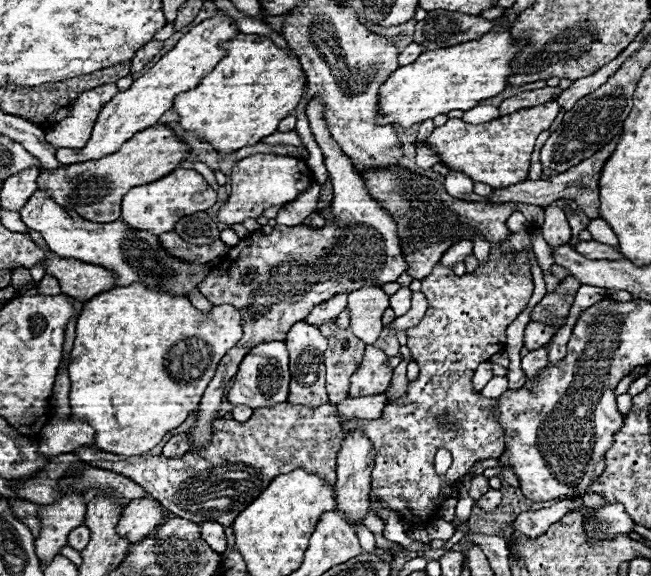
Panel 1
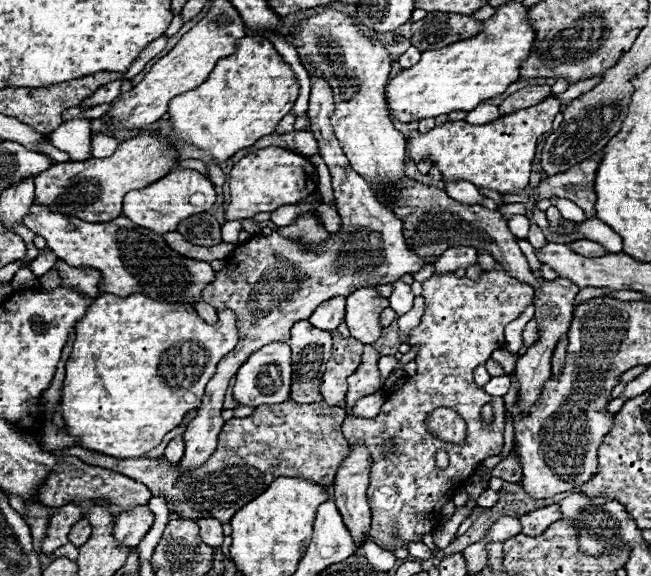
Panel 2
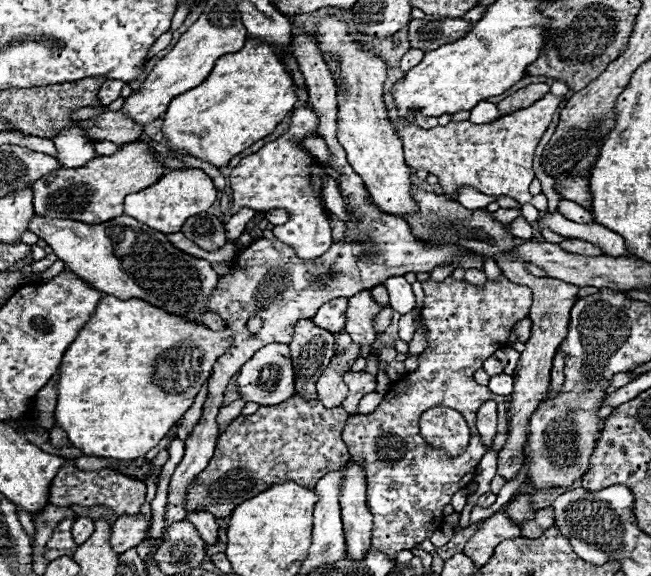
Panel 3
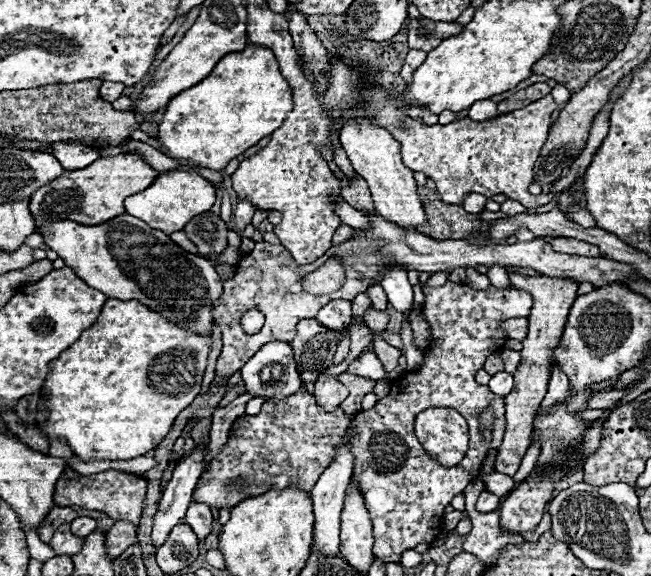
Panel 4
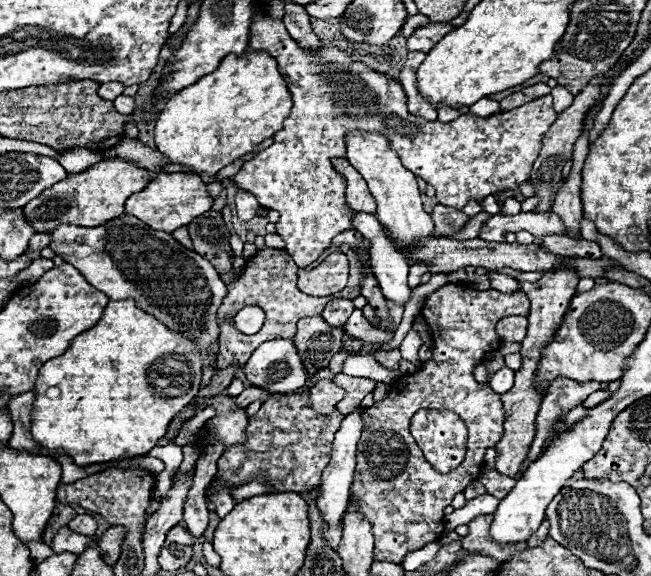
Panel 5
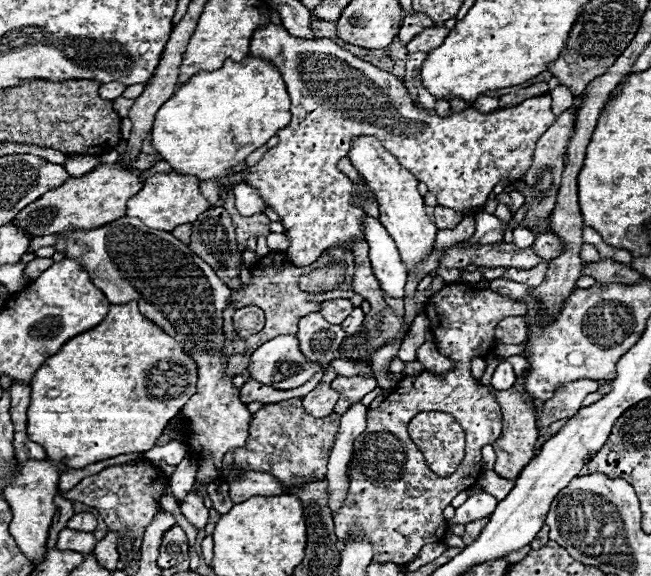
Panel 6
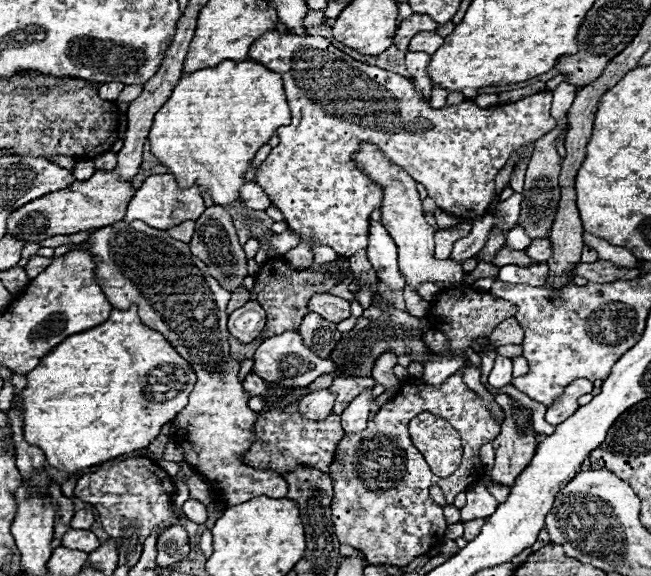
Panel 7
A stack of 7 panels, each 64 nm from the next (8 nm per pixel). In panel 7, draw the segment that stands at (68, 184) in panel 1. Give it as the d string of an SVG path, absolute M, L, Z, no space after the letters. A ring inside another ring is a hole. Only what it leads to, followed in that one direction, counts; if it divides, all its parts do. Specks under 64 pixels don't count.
M96 172L90 180L84 180L84 182L76 180L64 190L50 192L14 210L8 216L6 234L22 242L42 242L58 234L76 234L82 230L104 228L124 218L126 206L132 200L132 196L134 196L134 190L130 182L122 182L114 172Z

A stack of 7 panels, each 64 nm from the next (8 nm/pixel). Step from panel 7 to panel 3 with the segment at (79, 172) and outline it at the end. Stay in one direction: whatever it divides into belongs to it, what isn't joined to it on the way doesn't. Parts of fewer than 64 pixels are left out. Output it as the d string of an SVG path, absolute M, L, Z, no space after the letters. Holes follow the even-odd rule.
M74 126L74 128L68 128L64 134L58 134L58 140L54 140L54 146L62 166L78 168L96 156L94 144L90 144L90 140L86 139L85 132L84 128Z

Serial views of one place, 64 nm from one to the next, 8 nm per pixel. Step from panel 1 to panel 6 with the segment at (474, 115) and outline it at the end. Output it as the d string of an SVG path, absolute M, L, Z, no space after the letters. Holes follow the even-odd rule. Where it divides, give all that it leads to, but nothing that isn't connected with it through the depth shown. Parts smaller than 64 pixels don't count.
M480 96L476 102L472 102L472 106L480 112L492 112L492 110L498 110L498 98L492 98L492 96Z

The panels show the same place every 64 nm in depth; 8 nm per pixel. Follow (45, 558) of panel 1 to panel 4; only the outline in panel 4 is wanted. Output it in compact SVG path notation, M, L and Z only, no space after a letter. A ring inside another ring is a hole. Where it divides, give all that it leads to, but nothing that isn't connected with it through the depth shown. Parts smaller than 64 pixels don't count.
M62 524L62 526L54 532L54 536L52 536L52 540L50 540L50 546L54 548L56 554L74 556L76 552L82 550L84 538L74 536L74 534L70 532L70 524Z

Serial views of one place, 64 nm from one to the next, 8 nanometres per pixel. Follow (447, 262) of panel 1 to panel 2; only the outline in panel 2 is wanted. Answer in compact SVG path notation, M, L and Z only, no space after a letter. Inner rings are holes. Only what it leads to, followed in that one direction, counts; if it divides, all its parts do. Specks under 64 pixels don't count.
M454 246L448 248L434 264L436 274L446 274L446 272L454 272L458 268L470 268L478 264L478 252L474 252L474 248L466 248L466 246Z

